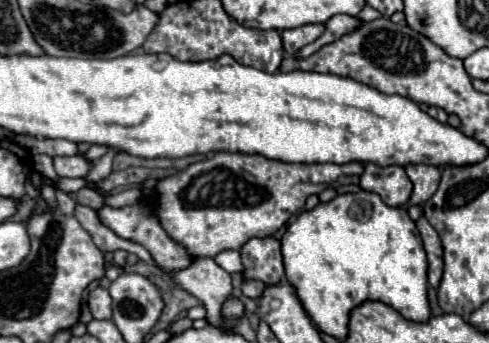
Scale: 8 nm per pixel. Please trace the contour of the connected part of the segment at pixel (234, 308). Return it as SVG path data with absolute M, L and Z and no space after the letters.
M228 298L228 300L224 302L224 306L222 306L222 314L230 314L230 318L242 316L242 312L244 312L242 302L238 302L238 300L234 300L234 298Z

